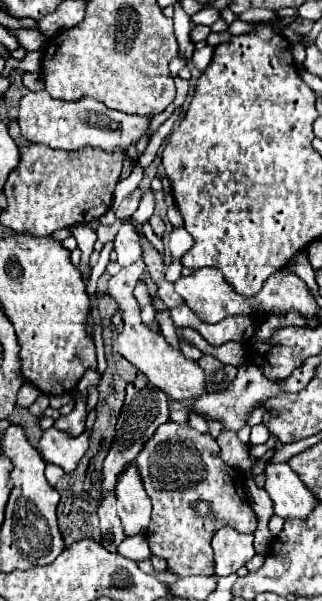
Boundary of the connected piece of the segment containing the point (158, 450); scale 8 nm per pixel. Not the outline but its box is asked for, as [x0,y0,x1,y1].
[136,421,256,577]

